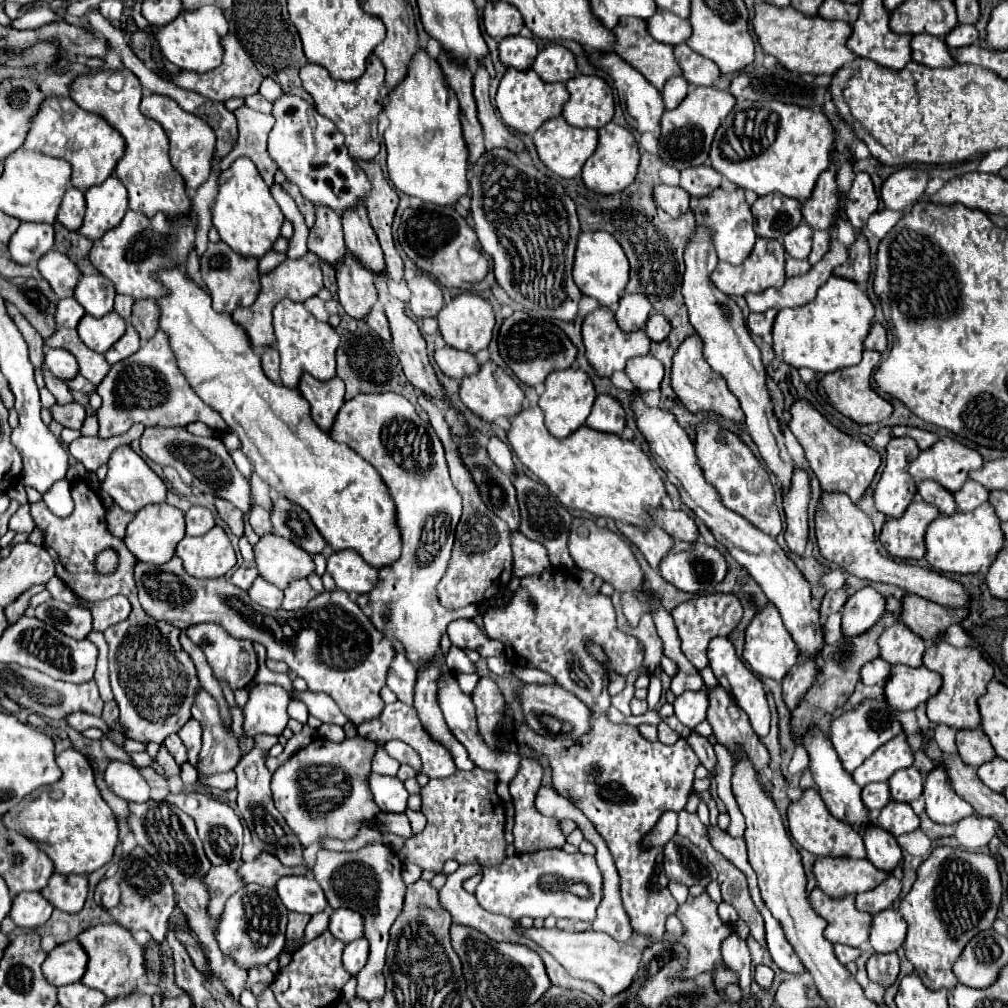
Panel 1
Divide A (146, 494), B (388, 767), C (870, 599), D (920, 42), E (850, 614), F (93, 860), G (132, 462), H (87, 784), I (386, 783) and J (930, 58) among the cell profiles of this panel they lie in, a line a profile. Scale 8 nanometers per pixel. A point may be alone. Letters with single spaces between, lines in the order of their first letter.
A G
B
C E
D J
F H
I

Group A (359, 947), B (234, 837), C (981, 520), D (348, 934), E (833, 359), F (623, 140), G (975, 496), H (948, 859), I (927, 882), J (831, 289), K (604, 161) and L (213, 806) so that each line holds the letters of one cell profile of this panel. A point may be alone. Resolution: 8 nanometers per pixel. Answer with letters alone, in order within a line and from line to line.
A
B L
C
D
E J
F K
G
H I

